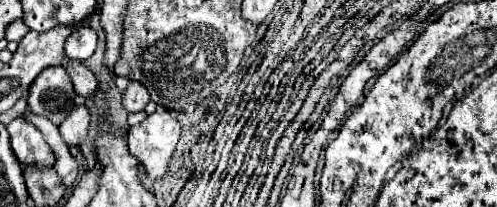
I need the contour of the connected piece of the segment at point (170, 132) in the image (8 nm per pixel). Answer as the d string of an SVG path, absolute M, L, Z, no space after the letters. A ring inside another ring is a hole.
M163 107L129 129L129 151L143 165L147 181L157 183L165 179L179 135L181 123Z

